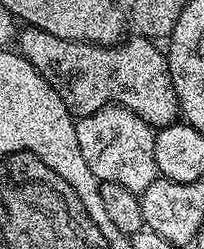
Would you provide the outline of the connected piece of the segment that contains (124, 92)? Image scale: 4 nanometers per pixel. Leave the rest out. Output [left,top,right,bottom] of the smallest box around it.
[18,26,181,128]

